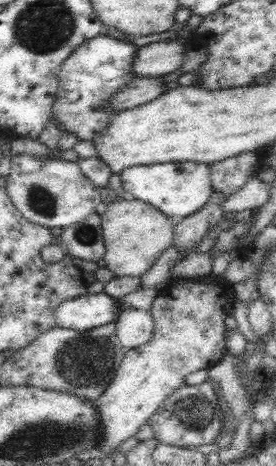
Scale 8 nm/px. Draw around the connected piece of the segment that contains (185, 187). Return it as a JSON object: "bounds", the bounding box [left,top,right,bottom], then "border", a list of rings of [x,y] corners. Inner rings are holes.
{"bounds":[119,161,215,220],"border":[[[194,161],[132,166],[122,170],[119,178],[123,191],[133,195],[135,199],[159,209],[171,219],[180,220],[195,213],[209,201],[215,192],[209,167],[205,164],[194,163]]]}

